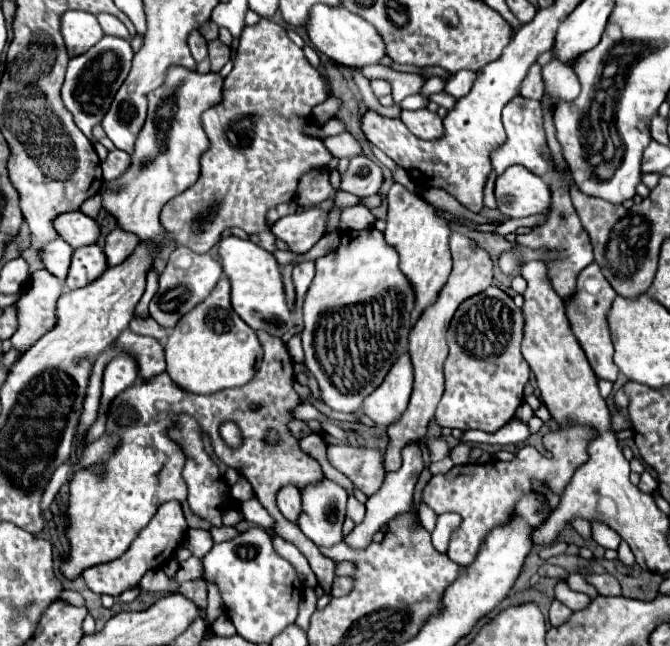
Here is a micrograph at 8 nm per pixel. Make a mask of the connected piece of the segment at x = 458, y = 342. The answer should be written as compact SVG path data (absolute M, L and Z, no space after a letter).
M490 286L476 298L464 300L446 332L450 354L444 362L446 390L436 408L436 424L440 428L498 432L508 424L516 408L524 402L524 386L530 368L520 354L524 318L522 310L500 288Z

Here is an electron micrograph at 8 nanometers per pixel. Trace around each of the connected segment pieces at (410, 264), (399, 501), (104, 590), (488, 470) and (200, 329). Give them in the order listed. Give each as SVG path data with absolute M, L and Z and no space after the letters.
M392 184L392 188L386 194L386 202L388 202L388 220L386 220L384 240L398 252L400 272L408 278L408 282L414 290L416 304L412 310L412 320L410 320L410 328L414 328L420 314L436 302L440 290L444 288L444 284L448 280L448 274L452 268L452 264L450 264L452 258L448 254L450 224L444 222L444 218L440 218L436 214L432 204L424 202L422 198L408 192L400 184Z
M410 444L402 450L402 468L396 470L396 472L390 472L386 474L386 480L384 484L380 486L380 490L376 494L372 494L366 502L366 516L360 524L356 524L356 528L344 538L348 542L348 546L352 548L364 548L372 542L372 536L390 520L394 520L396 516L400 514L406 514L412 510L412 504L414 504L414 486L418 482L418 476L422 472L420 466L416 466L416 446L418 444Z
M172 500L166 502L158 508L156 516L150 520L150 524L146 528L140 530L140 534L136 536L136 540L130 544L130 548L124 552L124 556L108 562L108 564L100 564L100 566L92 566L88 570L84 570L82 578L86 582L86 586L96 592L96 594L110 594L110 596L120 596L122 592L130 590L132 586L138 586L138 582L142 580L142 576L148 570L160 568L164 566L176 552L176 548L182 544L184 534L186 534L186 520L180 508L180 502Z
M560 426L556 430L556 448L550 460L538 454L536 448L524 446L512 462L492 460L486 464L462 464L452 466L446 474L432 476L422 490L422 502L436 514L458 512L462 516L462 524L450 536L450 548L446 552L448 558L460 566L470 564L476 558L476 550L480 548L484 536L492 528L512 518L516 502L524 492L532 490L534 478L544 480L554 492L562 494L564 486L578 470L578 466L588 462L588 444L592 442L592 438L596 438L596 434L598 432L592 426Z
M220 278L214 290L194 306L174 326L164 346L168 376L188 392L212 394L224 388L238 388L252 380L256 364L262 358L262 346L256 332L232 310L230 282Z

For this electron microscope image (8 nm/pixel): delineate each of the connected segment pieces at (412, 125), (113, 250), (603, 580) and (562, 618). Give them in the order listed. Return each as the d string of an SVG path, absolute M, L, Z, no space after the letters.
M420 108L420 110L414 110L414 112L404 110L402 122L406 124L406 128L414 136L418 136L422 140L438 140L444 134L442 118L434 112L430 112L428 108Z
M120 228L112 230L106 236L106 246L104 246L108 266L122 264L132 254L134 248L136 248L136 238L132 238L132 234L124 234L124 230Z
M588 574L586 580L598 590L602 596L622 596L620 582L612 574Z
M558 600L552 602L552 606L550 606L550 614L548 614L548 620L550 620L552 626L560 626L560 624L564 624L570 616L572 616L572 610L570 610L570 608L566 608L566 606L564 606L562 602L558 602Z

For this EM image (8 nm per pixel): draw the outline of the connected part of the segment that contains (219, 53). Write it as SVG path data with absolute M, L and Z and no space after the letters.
M220 40L208 42L208 56L210 56L210 70L220 72L220 68L230 60L230 48L226 48Z

